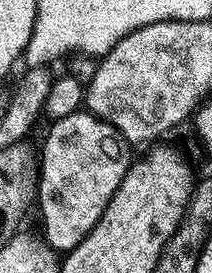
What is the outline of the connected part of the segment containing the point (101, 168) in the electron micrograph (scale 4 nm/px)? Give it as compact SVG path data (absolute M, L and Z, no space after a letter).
M67 114L51 125L40 154L40 174L38 170L40 222L44 225L44 241L57 252L67 252L89 234L106 212L110 196L118 192L118 184L126 176L130 157L116 129L92 114Z

